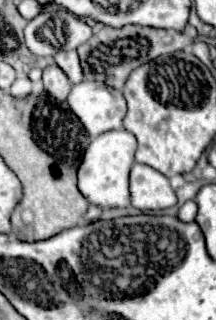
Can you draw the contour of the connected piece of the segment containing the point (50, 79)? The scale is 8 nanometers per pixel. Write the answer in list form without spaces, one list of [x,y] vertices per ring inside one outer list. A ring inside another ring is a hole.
[[[52,64],[48,68],[44,68],[44,76],[42,76],[42,82],[44,82],[44,90],[50,94],[50,98],[54,98],[56,102],[64,102],[68,92],[70,92],[70,82],[68,78],[64,76],[64,72]]]

